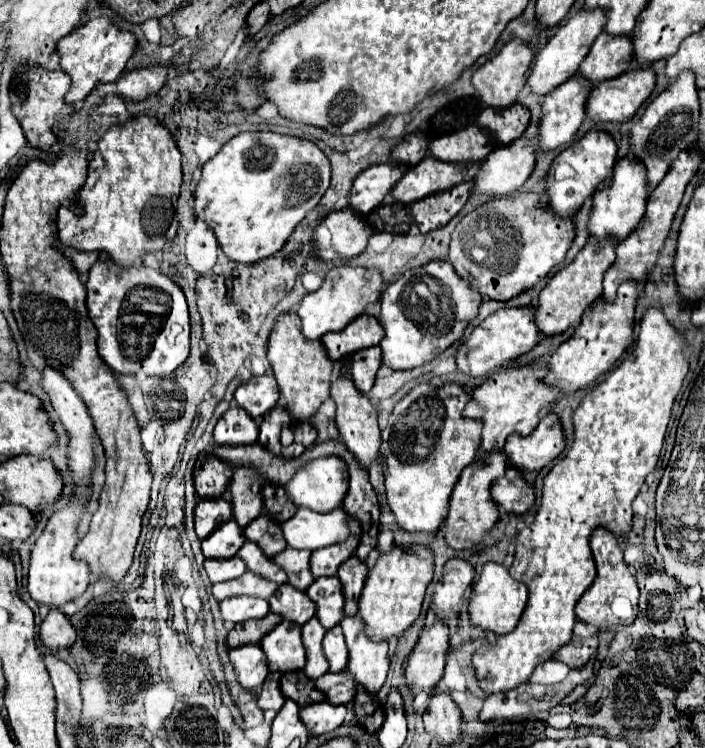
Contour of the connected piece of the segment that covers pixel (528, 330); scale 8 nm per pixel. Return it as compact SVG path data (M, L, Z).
M512 307L512 309L498 309L494 315L484 319L470 339L460 347L456 353L456 365L462 373L472 377L482 377L494 369L504 367L508 361L516 359L518 355L528 353L538 345L538 337L542 337L532 307Z

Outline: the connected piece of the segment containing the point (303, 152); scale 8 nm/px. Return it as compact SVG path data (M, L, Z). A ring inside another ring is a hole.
M240 133L232 137L208 163L202 165L202 175L194 191L194 215L202 219L216 235L224 255L236 263L258 263L278 253L296 225L312 211L330 185L330 165L326 155L306 139L278 133Z

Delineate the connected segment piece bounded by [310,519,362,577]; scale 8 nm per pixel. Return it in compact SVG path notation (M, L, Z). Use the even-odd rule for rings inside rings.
M350 519L350 537L348 537L348 541L344 541L340 545L330 545L330 547L324 547L324 549L312 553L312 559L310 559L312 575L314 577L336 575L338 567L348 559L348 555L352 555L356 551L360 537L362 537L360 521Z

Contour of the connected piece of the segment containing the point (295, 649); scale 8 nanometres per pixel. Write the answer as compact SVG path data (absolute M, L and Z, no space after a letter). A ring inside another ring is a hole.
M282 621L262 639L262 649L268 657L270 671L288 673L292 669L302 669L306 661L306 649L300 637L300 625L292 621Z

